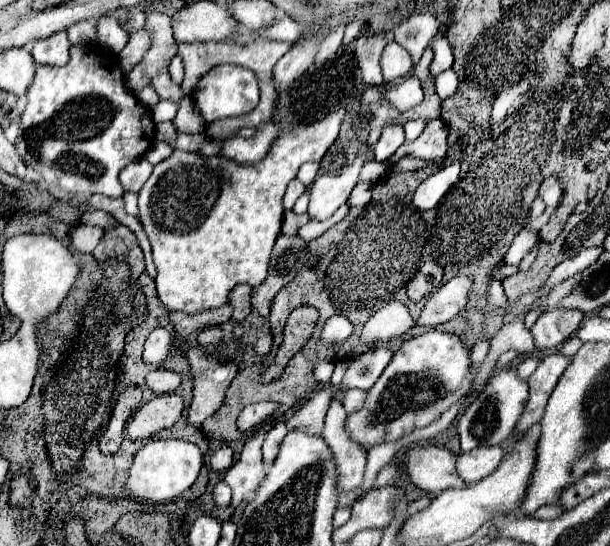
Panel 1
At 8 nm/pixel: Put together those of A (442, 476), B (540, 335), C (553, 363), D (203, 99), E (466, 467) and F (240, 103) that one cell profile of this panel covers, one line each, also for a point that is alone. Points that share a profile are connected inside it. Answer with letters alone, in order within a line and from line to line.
A
B
C
D F
E

